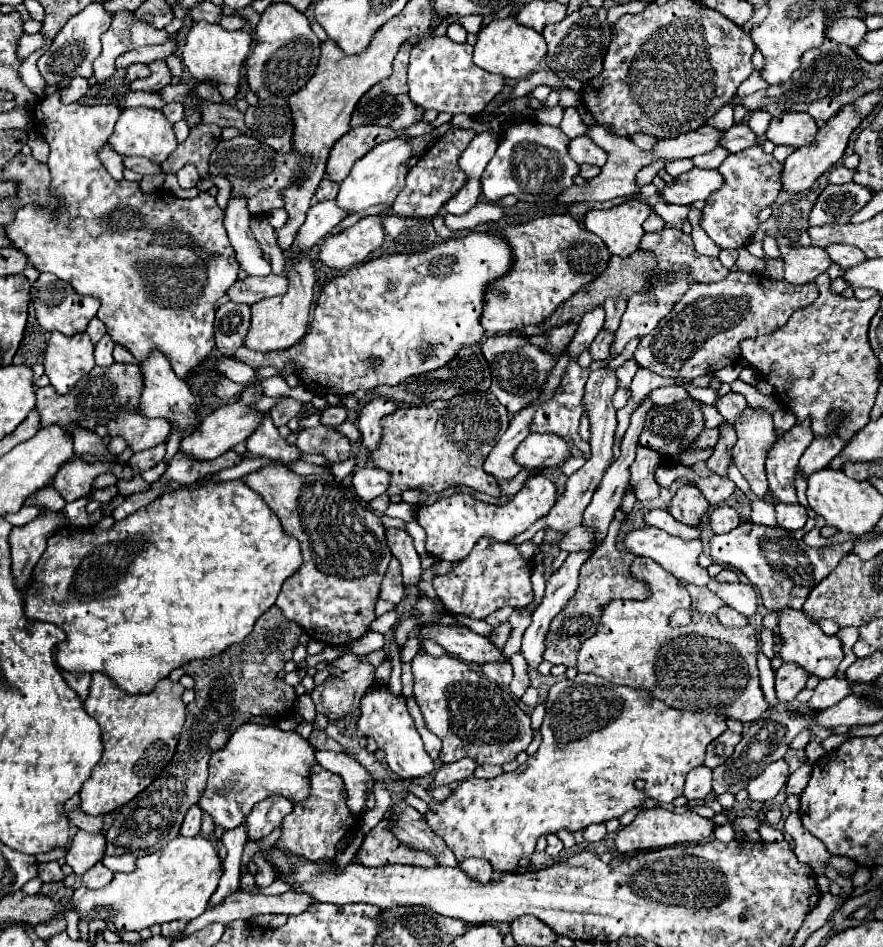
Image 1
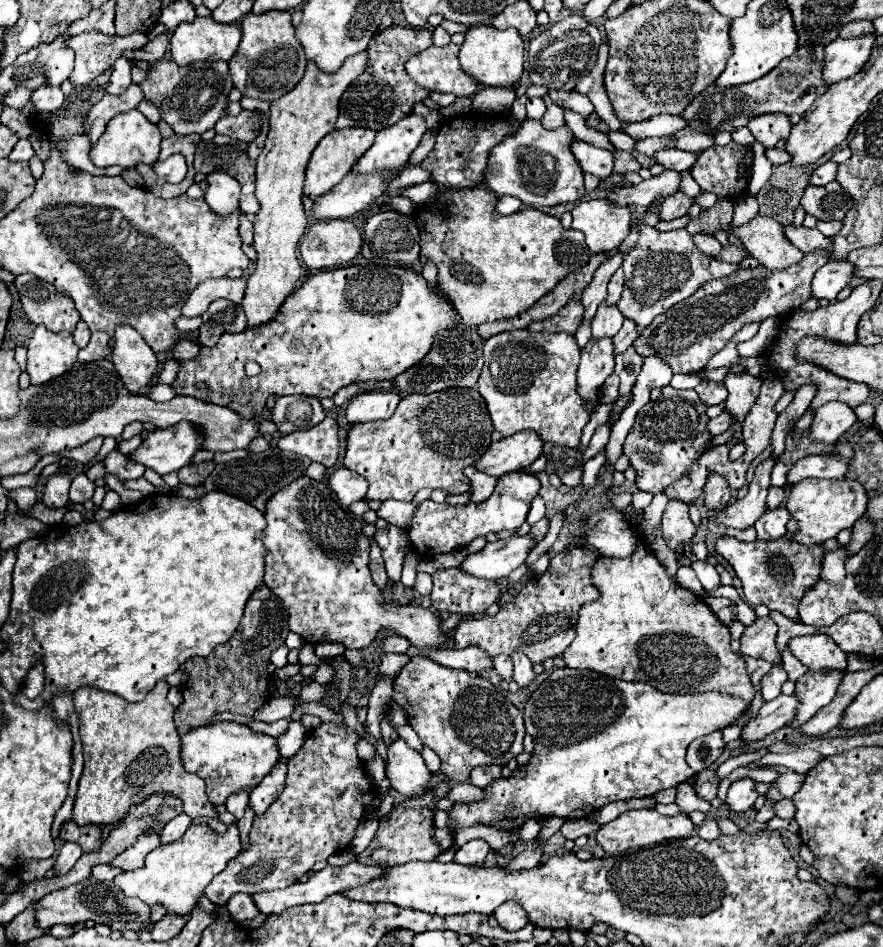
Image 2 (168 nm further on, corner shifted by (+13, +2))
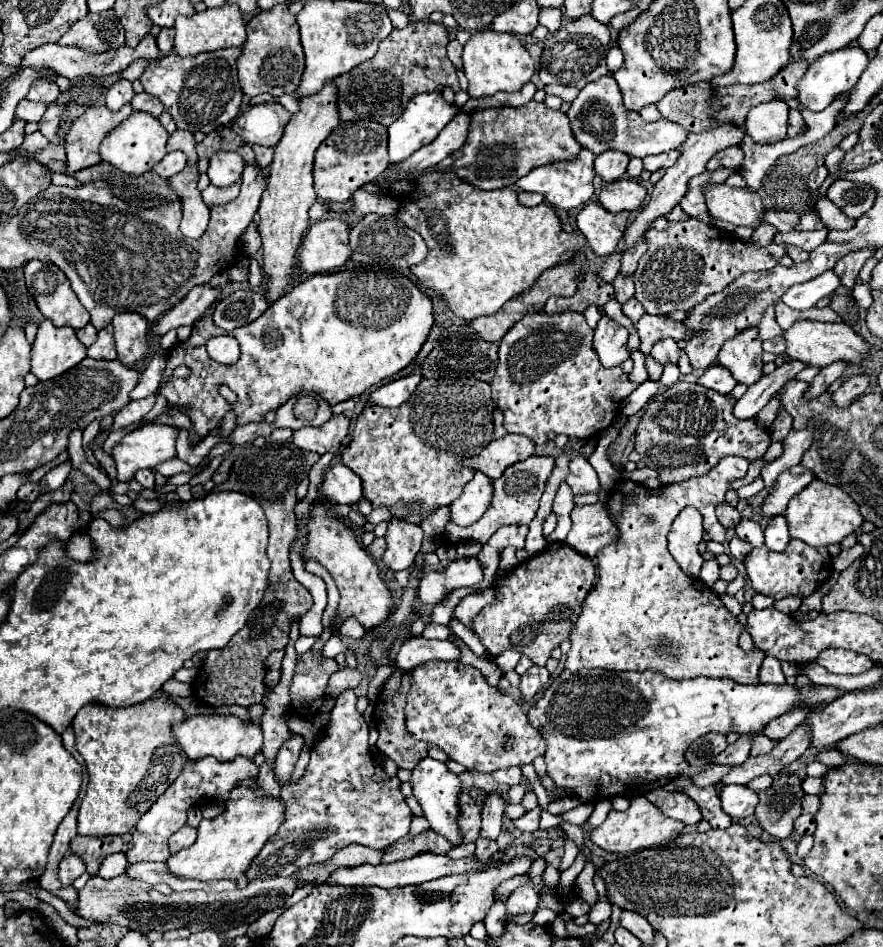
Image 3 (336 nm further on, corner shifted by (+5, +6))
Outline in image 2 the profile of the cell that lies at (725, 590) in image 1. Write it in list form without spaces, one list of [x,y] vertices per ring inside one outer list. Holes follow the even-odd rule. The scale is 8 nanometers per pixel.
[[[696,560],[696,562],[692,562],[692,570],[696,572],[696,576],[702,582],[702,588],[706,592],[712,592],[712,590],[716,590],[720,586],[720,576],[718,576],[718,572],[716,572],[716,568],[712,564]]]

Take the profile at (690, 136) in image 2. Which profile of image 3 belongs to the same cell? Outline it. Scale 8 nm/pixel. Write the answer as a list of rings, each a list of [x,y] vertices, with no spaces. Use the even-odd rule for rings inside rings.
[[[604,76],[596,82],[586,84],[576,96],[576,100],[572,102],[568,110],[568,118],[570,118],[572,134],[576,136],[576,140],[588,150],[592,150],[594,154],[600,154],[604,150],[620,150],[620,152],[626,152],[628,156],[644,158],[648,154],[660,154],[660,152],[680,148],[690,134],[686,128],[670,120],[658,120],[654,124],[646,124],[638,116],[638,112],[626,110],[618,84],[612,76]]]

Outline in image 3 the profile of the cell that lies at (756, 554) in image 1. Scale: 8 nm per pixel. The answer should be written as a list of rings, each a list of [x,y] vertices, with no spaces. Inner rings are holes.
[[[790,540],[784,552],[774,552],[768,546],[754,548],[744,558],[746,574],[752,582],[752,588],[758,594],[772,596],[774,600],[788,598],[788,596],[810,596],[814,590],[818,590],[828,576],[832,574],[832,556],[826,548],[812,548],[804,544],[802,540]]]

